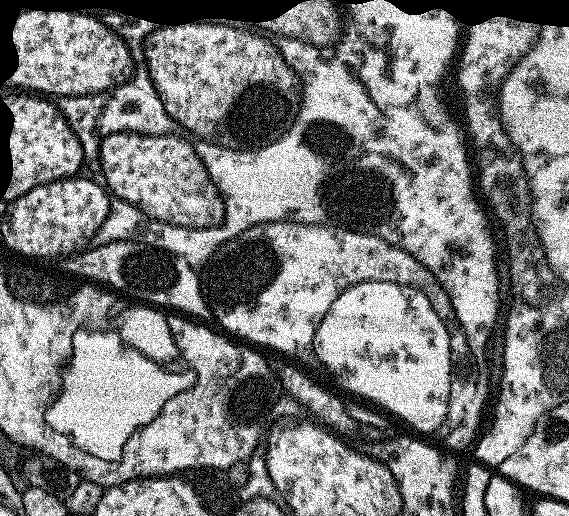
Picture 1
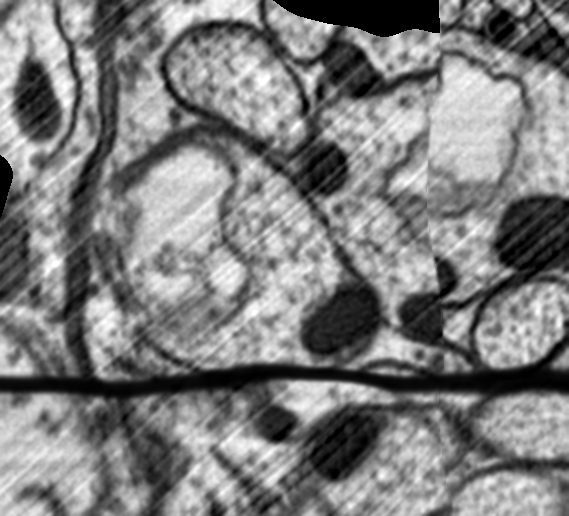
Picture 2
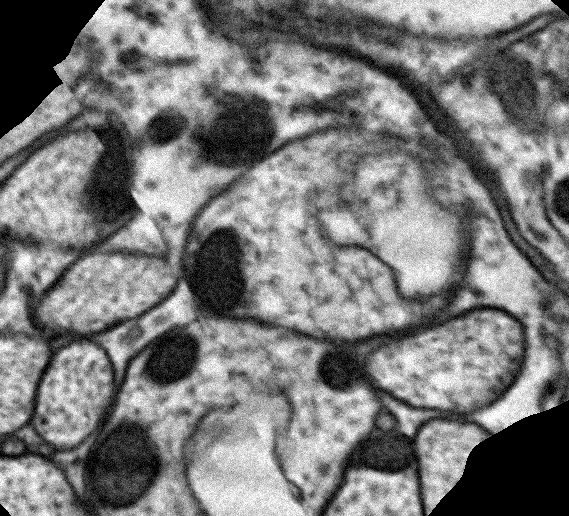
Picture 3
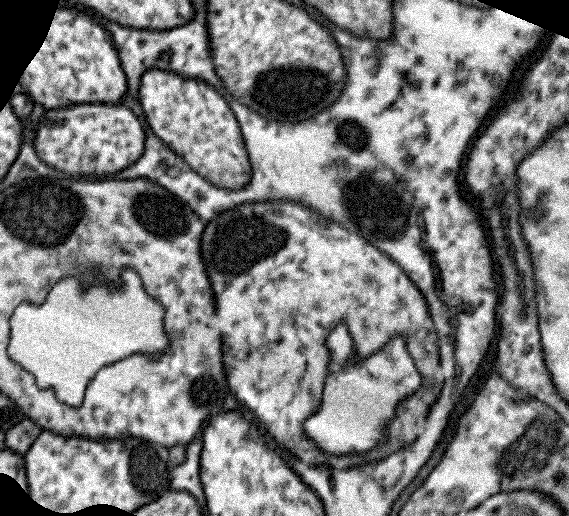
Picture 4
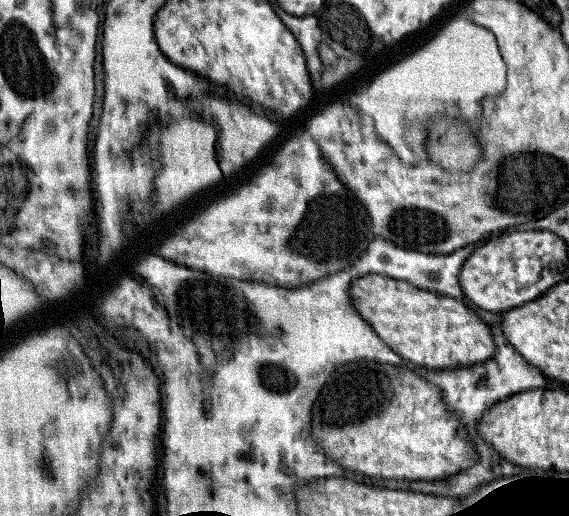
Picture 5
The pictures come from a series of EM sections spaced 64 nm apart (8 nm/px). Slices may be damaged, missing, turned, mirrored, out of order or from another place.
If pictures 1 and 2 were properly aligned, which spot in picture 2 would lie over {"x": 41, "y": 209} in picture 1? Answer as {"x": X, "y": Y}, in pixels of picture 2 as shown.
{"x": 536, "y": 333}

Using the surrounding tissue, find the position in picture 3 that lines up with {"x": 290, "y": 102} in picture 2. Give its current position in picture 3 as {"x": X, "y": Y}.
{"x": 407, "y": 387}

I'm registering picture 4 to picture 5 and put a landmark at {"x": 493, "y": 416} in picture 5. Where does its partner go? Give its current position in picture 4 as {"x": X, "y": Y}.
{"x": 167, "y": 18}

